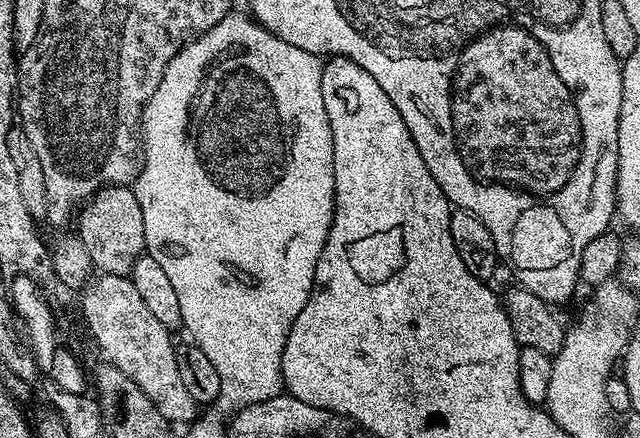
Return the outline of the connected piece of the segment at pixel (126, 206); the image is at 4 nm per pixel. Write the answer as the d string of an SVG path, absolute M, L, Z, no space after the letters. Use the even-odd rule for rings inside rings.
M131 186L100 188L79 208L74 227L80 230L78 237L82 245L86 245L86 253L90 253L90 261L97 272L131 276L134 261L145 254L142 209Z

